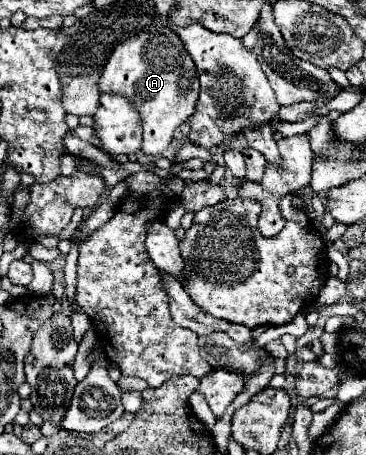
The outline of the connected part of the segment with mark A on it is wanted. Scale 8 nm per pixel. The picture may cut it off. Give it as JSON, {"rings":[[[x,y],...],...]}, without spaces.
{"rings":[[[155,22],[151,30],[117,44],[101,74],[99,88],[101,92],[121,92],[133,100],[143,120],[143,152],[161,156],[173,138],[173,130],[187,122],[195,110],[199,78],[179,34],[163,22]]]}

